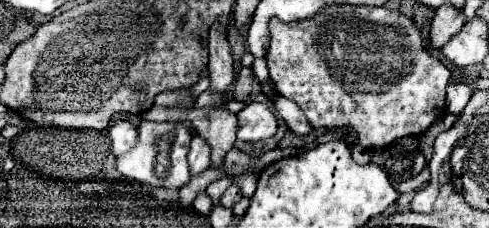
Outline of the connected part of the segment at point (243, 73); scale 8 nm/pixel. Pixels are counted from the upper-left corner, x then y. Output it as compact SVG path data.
M240 68L236 82L234 82L234 100L246 102L252 92L252 70L250 68Z

